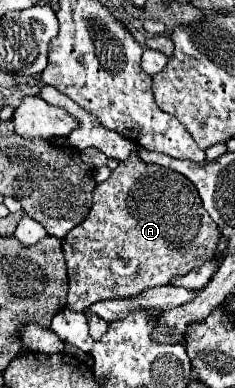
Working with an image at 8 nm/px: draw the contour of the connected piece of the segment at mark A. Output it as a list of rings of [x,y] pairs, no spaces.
[[[134,153],[130,159],[120,163],[104,183],[96,185],[94,203],[86,221],[74,227],[62,239],[70,279],[68,307],[74,311],[84,311],[98,299],[126,299],[136,297],[146,289],[168,285],[212,259],[218,239],[218,225],[202,207],[198,191],[190,179],[170,171],[168,167],[146,165],[142,159],[138,159],[138,153]]]

